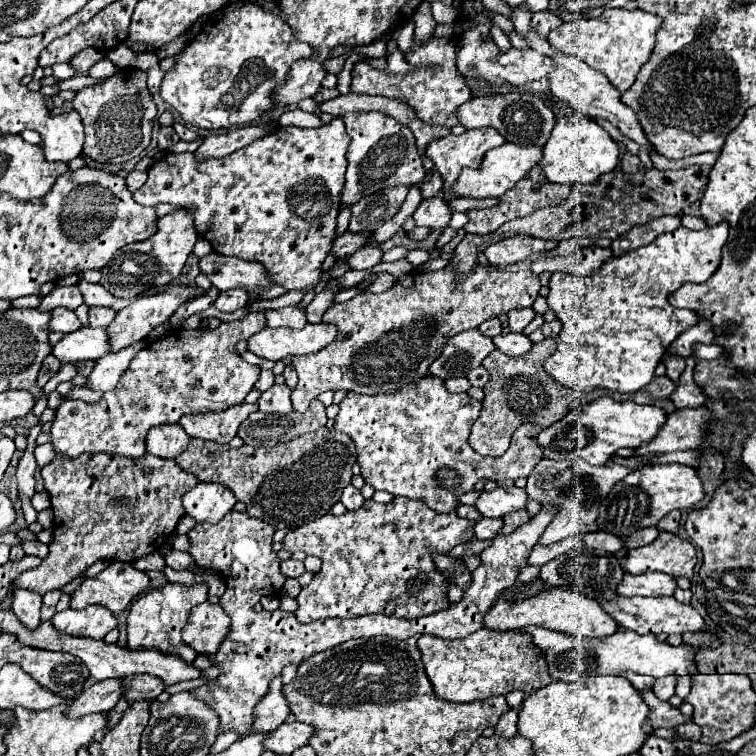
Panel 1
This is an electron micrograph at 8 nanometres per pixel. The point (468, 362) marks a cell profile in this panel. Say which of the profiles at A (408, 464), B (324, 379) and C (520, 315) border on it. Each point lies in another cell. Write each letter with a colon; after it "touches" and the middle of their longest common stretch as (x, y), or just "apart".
A: touches (438, 377)
B: touches (444, 345)
C: apart

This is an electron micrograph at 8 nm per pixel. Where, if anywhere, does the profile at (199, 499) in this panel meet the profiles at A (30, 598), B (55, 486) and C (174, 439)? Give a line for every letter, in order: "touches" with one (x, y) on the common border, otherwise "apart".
A: apart
B: touches (183, 496)
C: apart

